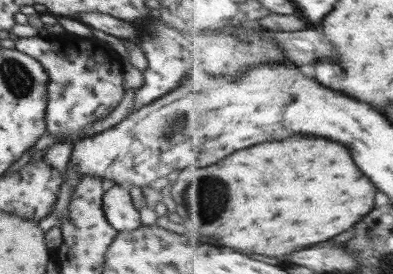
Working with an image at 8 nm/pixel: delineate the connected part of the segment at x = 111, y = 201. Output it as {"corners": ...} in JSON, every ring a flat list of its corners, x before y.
{"corners":[[114,185,102,195,102,210,107,223,122,232,142,225,136,205,129,198,128,186]]}

